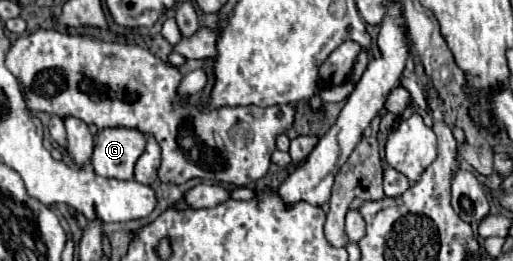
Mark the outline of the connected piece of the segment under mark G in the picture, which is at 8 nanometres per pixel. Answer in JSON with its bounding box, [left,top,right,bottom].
[94,129,146,179]

